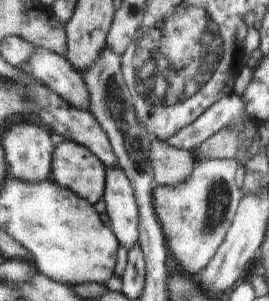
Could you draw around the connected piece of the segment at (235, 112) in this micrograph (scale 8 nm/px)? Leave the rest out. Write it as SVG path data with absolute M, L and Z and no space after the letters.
M233 92L213 103L193 123L177 131L166 142L177 149L191 152L223 127L237 127L241 123L241 117L249 120L245 113L245 103L241 101L240 95Z

